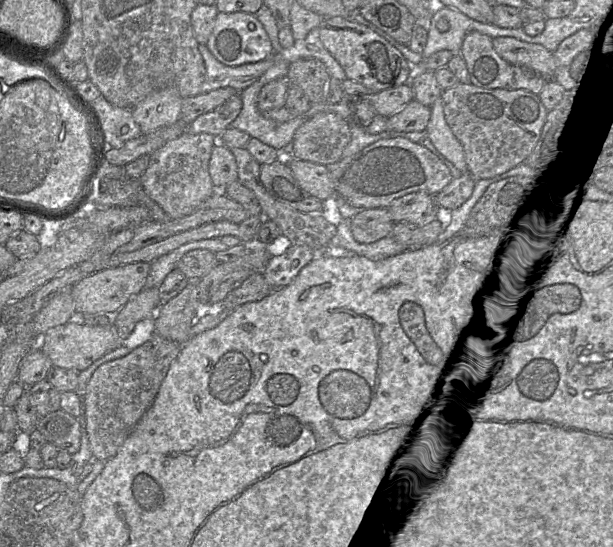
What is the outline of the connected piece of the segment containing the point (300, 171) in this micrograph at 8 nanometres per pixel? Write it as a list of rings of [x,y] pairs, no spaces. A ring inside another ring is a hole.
[[[297,159],[285,160],[295,179],[306,192],[321,201],[335,195],[329,167]]]

